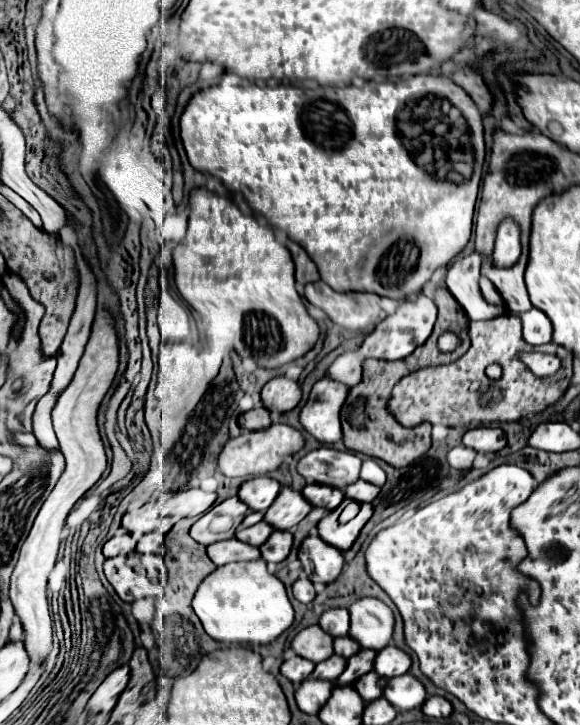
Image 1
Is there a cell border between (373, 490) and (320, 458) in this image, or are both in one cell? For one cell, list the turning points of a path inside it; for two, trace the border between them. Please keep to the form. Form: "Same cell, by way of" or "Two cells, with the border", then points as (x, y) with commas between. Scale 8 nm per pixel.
Two cells, with the border (344, 491), (351, 483), (354, 483), (355, 481), (357, 481), (357, 479), (360, 478)

